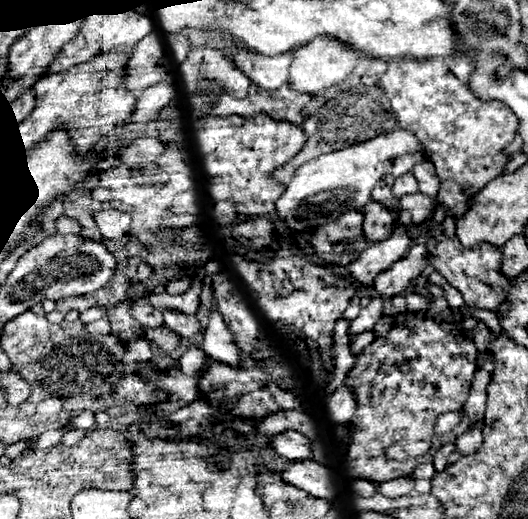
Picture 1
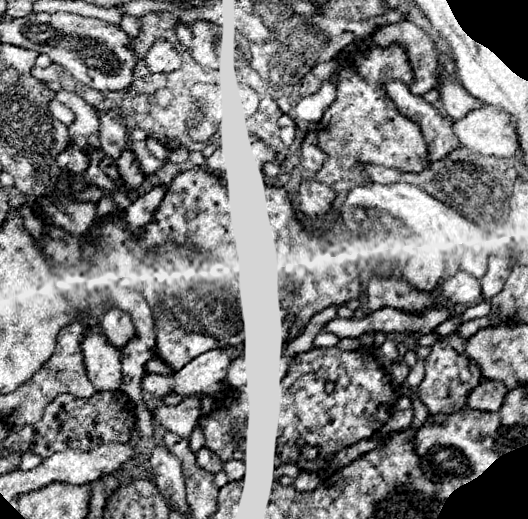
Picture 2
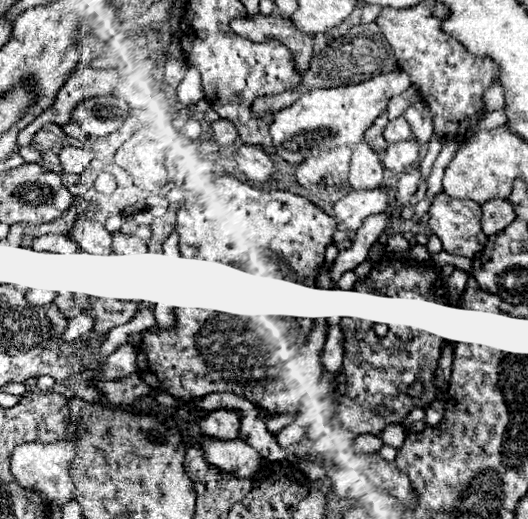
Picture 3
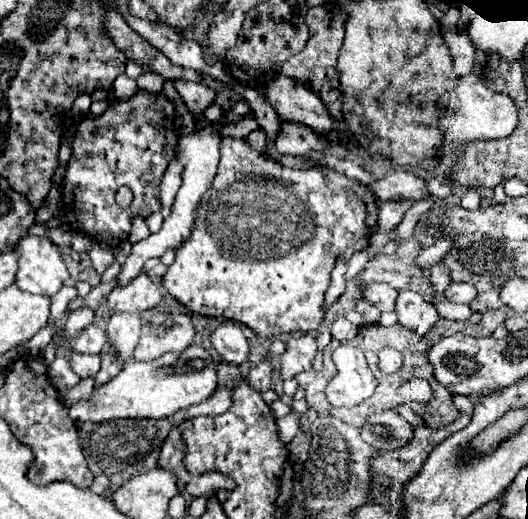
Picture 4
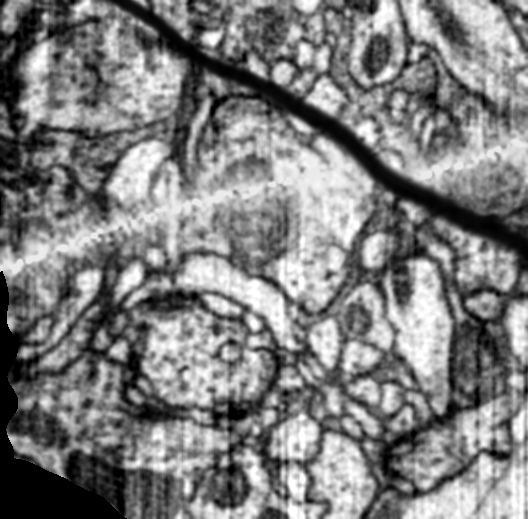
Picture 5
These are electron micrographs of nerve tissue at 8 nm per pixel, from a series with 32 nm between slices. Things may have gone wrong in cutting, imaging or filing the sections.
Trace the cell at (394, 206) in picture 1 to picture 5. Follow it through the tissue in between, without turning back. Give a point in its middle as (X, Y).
(397, 372)

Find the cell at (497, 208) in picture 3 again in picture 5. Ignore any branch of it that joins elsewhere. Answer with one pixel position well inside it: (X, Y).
(295, 479)

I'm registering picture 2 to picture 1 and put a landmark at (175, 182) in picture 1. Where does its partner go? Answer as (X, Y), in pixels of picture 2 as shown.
(249, 75)

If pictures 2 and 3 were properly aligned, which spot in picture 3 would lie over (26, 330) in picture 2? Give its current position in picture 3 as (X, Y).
(159, 487)

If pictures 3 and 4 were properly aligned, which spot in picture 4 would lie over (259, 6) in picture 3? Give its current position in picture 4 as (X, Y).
(206, 504)

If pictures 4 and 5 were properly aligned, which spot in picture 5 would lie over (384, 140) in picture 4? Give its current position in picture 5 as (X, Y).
(168, 90)

